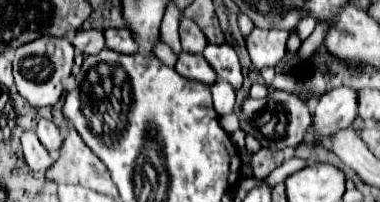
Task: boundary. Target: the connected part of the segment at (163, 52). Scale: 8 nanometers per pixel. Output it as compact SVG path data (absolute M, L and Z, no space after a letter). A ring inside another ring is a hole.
M163 43L155 45L155 57L159 57L167 67L173 67L175 61L177 61L177 55L167 45L163 45Z

